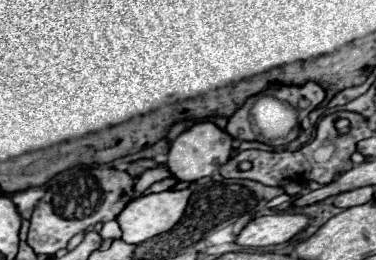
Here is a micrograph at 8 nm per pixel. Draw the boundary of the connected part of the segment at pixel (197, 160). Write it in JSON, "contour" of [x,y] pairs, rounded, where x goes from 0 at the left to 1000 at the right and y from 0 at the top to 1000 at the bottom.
{"contour":[[[521,469],[511,492],[489,500],[457,546],[441,638],[457,662],[457,677],[468,677],[479,700],[516,700],[527,685],[543,685],[574,662],[580,638],[606,623],[612,592],[617,592],[617,523],[606,508],[585,500],[564,469]]]}

